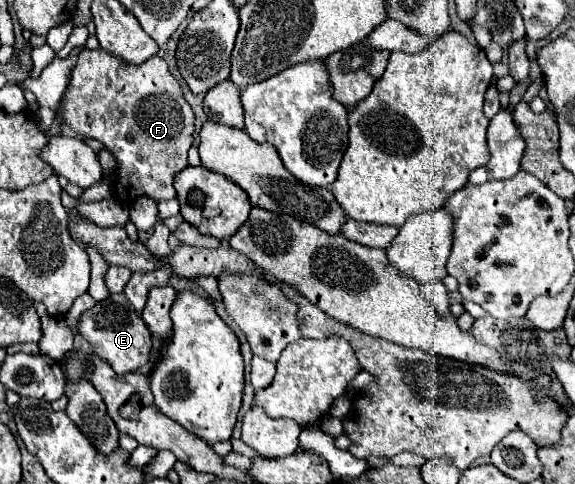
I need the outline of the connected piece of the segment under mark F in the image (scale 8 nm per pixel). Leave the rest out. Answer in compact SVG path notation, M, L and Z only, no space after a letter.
M83 48L77 56L77 64L71 74L71 84L65 92L63 106L57 108L63 122L71 126L79 136L101 140L119 164L119 184L125 200L137 196L149 196L157 202L175 198L173 176L187 166L187 150L193 144L193 110L183 98L179 82L171 76L163 58L153 56L143 64L127 64L121 58L97 48Z

